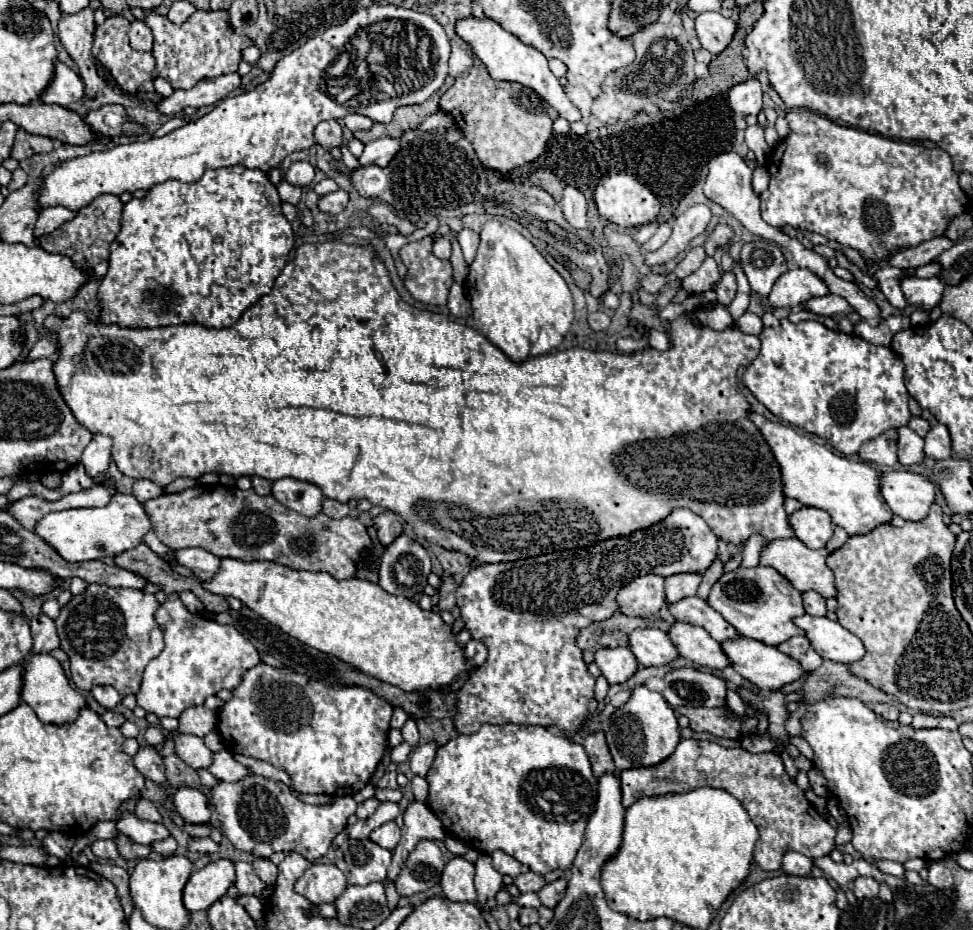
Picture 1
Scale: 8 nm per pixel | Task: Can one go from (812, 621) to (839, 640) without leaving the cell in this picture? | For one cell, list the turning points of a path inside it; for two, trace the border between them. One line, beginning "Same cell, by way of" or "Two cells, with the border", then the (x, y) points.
Same cell, by way of (822, 635)

